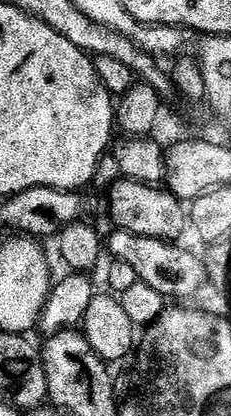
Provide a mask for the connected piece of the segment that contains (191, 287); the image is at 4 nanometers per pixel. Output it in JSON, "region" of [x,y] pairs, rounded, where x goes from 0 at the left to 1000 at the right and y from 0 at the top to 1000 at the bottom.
{"region":[[[485,550],[481,565],[459,565],[455,601],[494,625],[541,625],[593,654],[606,678],[623,678],[667,700],[706,707],[723,721],[745,716],[810,716],[883,692],[896,678],[879,623],[857,608],[805,601],[792,587],[662,577],[645,567],[593,567],[576,558]]]}

